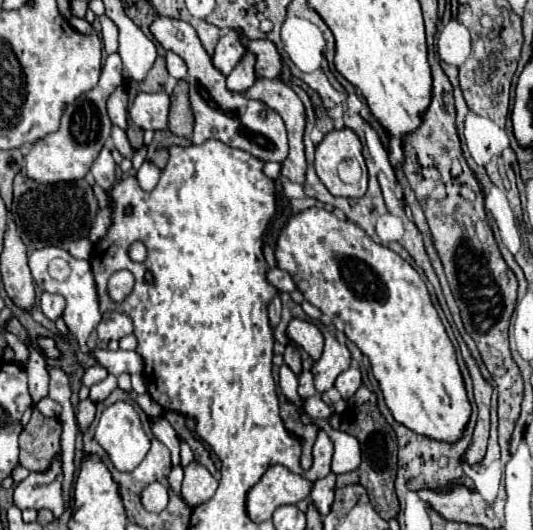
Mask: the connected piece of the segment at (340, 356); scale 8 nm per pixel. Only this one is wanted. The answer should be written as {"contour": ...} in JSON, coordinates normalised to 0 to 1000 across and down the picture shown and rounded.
{"contour":[[[593,606],[593,613],[600,617],[600,625],[608,632],[608,666],[597,685],[589,685],[583,675],[578,675],[567,683],[567,691],[570,698],[589,704],[593,738],[608,742],[612,734],[627,730],[630,711],[657,692],[660,674],[657,674],[657,662],[630,643],[600,606]]]}

